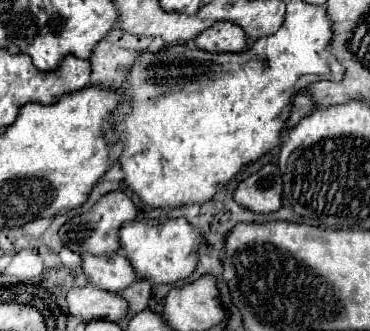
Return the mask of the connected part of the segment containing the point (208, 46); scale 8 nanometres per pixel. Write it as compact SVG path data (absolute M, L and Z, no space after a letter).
M220 22L196 38L196 46L206 52L244 52L246 44L246 34L240 26Z

